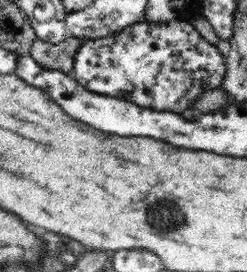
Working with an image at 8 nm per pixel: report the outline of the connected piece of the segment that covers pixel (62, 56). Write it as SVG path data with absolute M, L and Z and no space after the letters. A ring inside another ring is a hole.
M68 35L60 43L42 41L36 37L32 41L31 56L34 61L46 69L58 69L64 73L72 74L73 63L78 48L87 41Z

